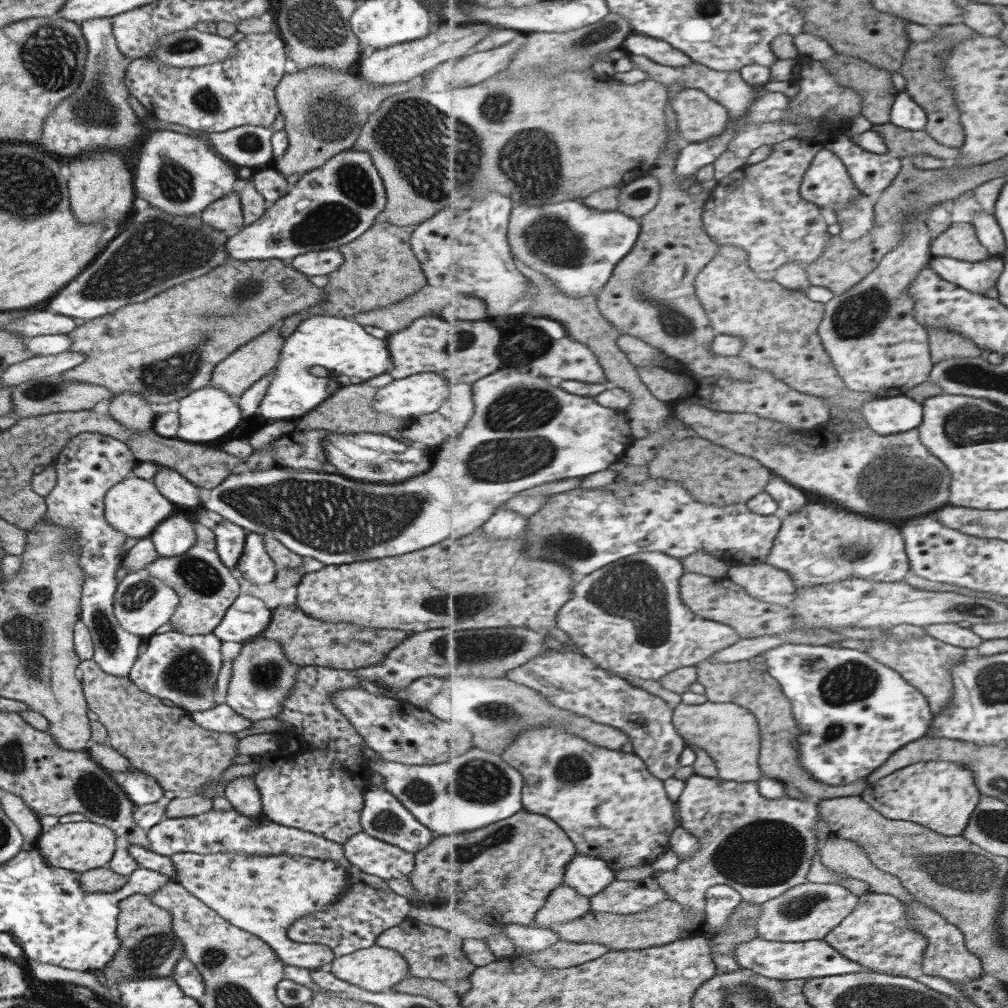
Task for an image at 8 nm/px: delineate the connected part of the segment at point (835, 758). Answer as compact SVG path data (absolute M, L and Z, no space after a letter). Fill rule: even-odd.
M786 643L763 655L769 672L781 683L794 706L800 724L798 736L799 764L818 782L829 786L847 786L869 777L889 758L910 742L923 739L934 722L929 699L894 668L879 662L867 651L809 643Z

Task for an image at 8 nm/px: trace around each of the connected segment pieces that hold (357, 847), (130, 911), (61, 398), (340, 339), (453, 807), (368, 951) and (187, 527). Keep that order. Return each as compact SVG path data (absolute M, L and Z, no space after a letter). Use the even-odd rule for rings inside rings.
M363 832L347 837L347 840L342 844L344 857L348 862L357 866L359 872L365 874L373 874L383 880L397 878L399 876L408 876L414 867L414 854L401 850L398 846L393 846L391 843L381 842L379 839L371 838L371 835Z
M131 894L119 901L116 916L116 937L120 940L119 948L106 964L102 972L93 972L97 982L107 988L96 996L105 1000L105 1004L121 1000L118 984L125 979L169 977L172 967L183 956L183 945L176 938L171 928L171 915L167 910L159 908L143 894Z
M54 374L45 378L33 378L11 389L11 415L19 420L52 413L73 413L81 410L104 408L104 403L112 392L104 386L92 385L83 381L68 381L62 374Z
M333 315L308 316L283 340L277 364L271 370L274 374L268 382L267 394L263 395L259 404L259 414L271 420L295 421L323 402L328 397L329 380L317 380L308 371L312 366L322 366L334 376L344 374L366 381L388 372L391 361L386 340L369 335L364 327L350 318L337 318Z
M468 741L465 742L459 759L449 759L440 764L407 765L382 759L372 762L367 758L365 758L365 763L369 765L371 772L379 775L383 789L393 795L416 822L435 835L459 834L477 831L479 828L485 829L485 826L493 822L512 818L524 810L522 798L525 779L522 772L510 766L501 755L483 751L481 747Z
M375 944L369 946L369 948L359 949L355 952L335 957L326 968L335 978L354 984L360 988L360 991L377 992L391 989L392 986L409 976L408 964L401 954L397 953L396 950L384 949L382 946Z
M174 515L162 520L149 534L158 557L185 555L196 541L194 525L185 515Z

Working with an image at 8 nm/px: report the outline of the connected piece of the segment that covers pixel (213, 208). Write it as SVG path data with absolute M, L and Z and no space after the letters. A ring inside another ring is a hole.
M235 189L221 197L218 201L213 201L200 213L199 218L214 229L225 231L240 226L242 224L242 212L240 200Z

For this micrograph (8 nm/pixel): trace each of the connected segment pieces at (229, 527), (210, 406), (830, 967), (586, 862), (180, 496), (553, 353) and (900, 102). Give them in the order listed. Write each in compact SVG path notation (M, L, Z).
M227 520L215 523L211 528L215 539L215 553L219 560L227 568L234 568L237 559L241 557L247 530Z
M208 384L198 388L178 400L178 427L175 438L188 443L208 443L211 446L218 438L233 430L241 418L241 412L230 394L221 389L210 387Z
M761 936L742 942L733 956L741 968L754 970L767 978L797 980L801 978L836 977L837 975L871 972L869 967L860 965L831 946L825 939L807 942L768 941Z
M577 854L566 866L565 884L592 899L615 880L615 871L602 858Z
M159 465L152 478L155 488L169 501L184 508L197 508L199 487L171 468Z
M569 336L557 340L557 344L545 356L535 360L531 370L539 370L539 374L555 381L579 380L591 384L609 382L598 356Z
M901 91L892 110L891 123L912 131L924 131L927 114L907 91Z

